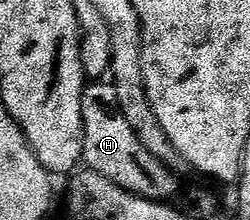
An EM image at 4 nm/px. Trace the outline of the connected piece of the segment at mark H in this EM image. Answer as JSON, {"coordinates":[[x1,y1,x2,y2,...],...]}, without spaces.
{"coordinates":[[92,80,85,85,82,96,82,124,84,125,82,162,91,173,106,176,106,180,118,184,140,198,172,200,168,198,176,194,177,175,150,152,146,152,142,140,134,136,134,128,126,124,126,116,122,116,118,108,118,96,114,96,111,81]]}

